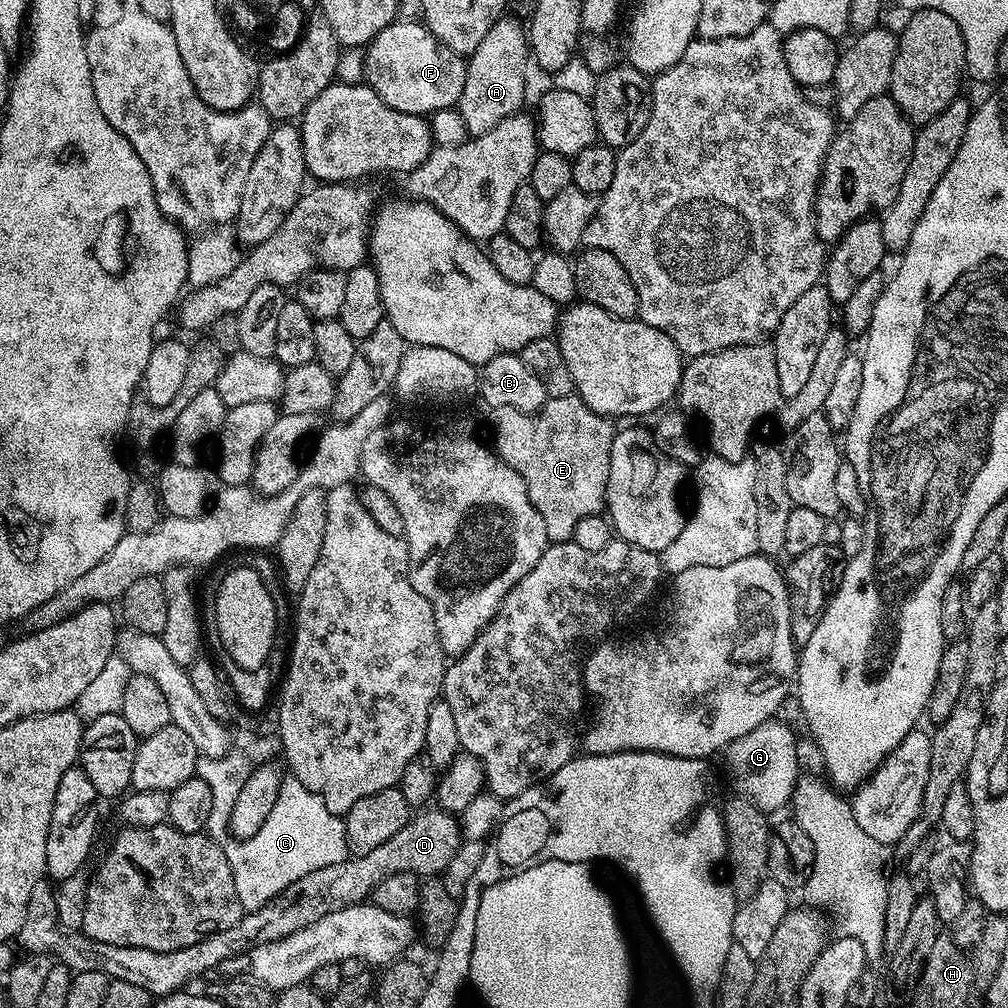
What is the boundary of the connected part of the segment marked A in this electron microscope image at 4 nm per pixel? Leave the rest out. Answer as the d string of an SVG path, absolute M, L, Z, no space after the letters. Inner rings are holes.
M508 14L501 15L500 19L494 22L494 26L490 26L486 38L478 42L478 50L474 50L467 57L466 63L466 86L462 86L458 110L462 114L462 122L466 122L469 137L481 136L523 109L520 107L524 104L524 87L528 84L528 64L530 68L530 49L525 25L511 20Z

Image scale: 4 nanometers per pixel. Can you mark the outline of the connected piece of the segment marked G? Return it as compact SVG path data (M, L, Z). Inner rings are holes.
M773 718L762 722L762 726L754 726L750 734L742 734L742 738L734 738L728 747L723 749L724 764L728 767L728 776L732 779L732 792L746 798L758 810L766 814L773 814L779 808L787 809L792 802L792 795L796 793L796 784L802 775L800 769L800 752L796 749L796 736L788 724L783 724L780 718Z

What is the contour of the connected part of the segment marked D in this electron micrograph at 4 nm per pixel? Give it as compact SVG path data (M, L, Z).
M417 811L408 824L402 826L398 834L394 834L394 838L389 838L387 842L382 842L382 846L370 850L370 854L352 856L342 862L334 862L334 866L322 866L313 873L305 874L266 906L260 907L258 911L245 913L234 926L216 931L202 942L196 942L182 950L160 952L145 950L142 947L111 945L108 942L98 942L78 930L66 936L60 934L58 902L47 885L49 883L44 880L36 883L31 891L34 900L30 900L32 904L27 904L27 916L23 924L34 931L33 951L58 951L57 961L66 965L74 974L97 971L98 974L106 974L111 981L133 983L154 998L163 998L181 991L189 985L187 983L190 980L218 967L240 952L242 954L249 951L258 943L288 937L299 929L318 922L319 918L325 917L326 914L334 914L334 910L365 903L378 886L378 882L386 882L390 874L413 872L417 878L439 877L446 870L446 866L450 866L450 858L454 858L454 854L460 849L461 821L451 812L428 811Z

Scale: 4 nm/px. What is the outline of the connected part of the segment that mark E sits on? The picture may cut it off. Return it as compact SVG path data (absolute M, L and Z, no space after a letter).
M578 395L549 398L536 412L514 410L514 406L498 406L492 408L492 440L494 451L506 466L510 466L526 482L526 490L530 494L530 502L542 514L546 522L546 534L549 541L568 542L574 534L574 526L587 516L598 516L605 511L608 499L608 483L610 482L610 454L612 439L617 429L612 428L613 421L609 417L598 414L582 402Z

